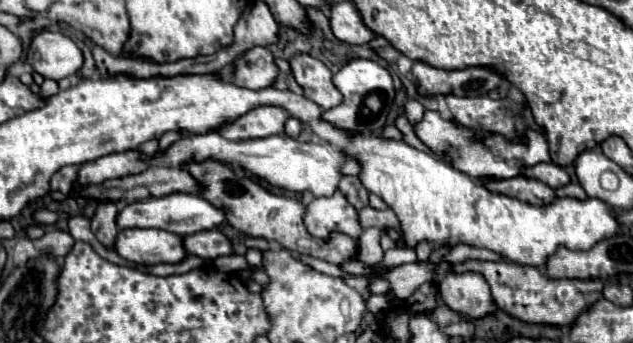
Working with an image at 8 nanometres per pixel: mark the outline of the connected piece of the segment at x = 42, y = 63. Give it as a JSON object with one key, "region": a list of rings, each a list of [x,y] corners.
{"region":[[[43,31],[31,41],[27,61],[45,79],[63,79],[75,75],[83,65],[83,53],[63,33]]]}

